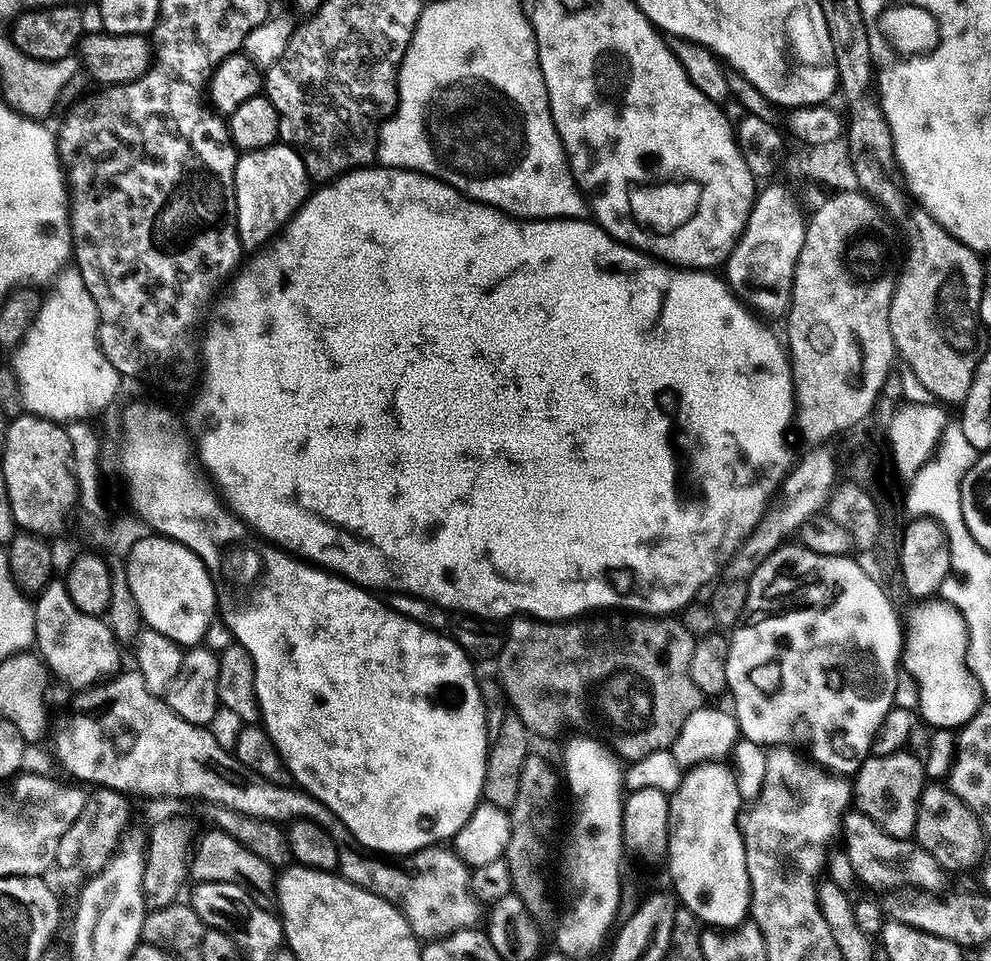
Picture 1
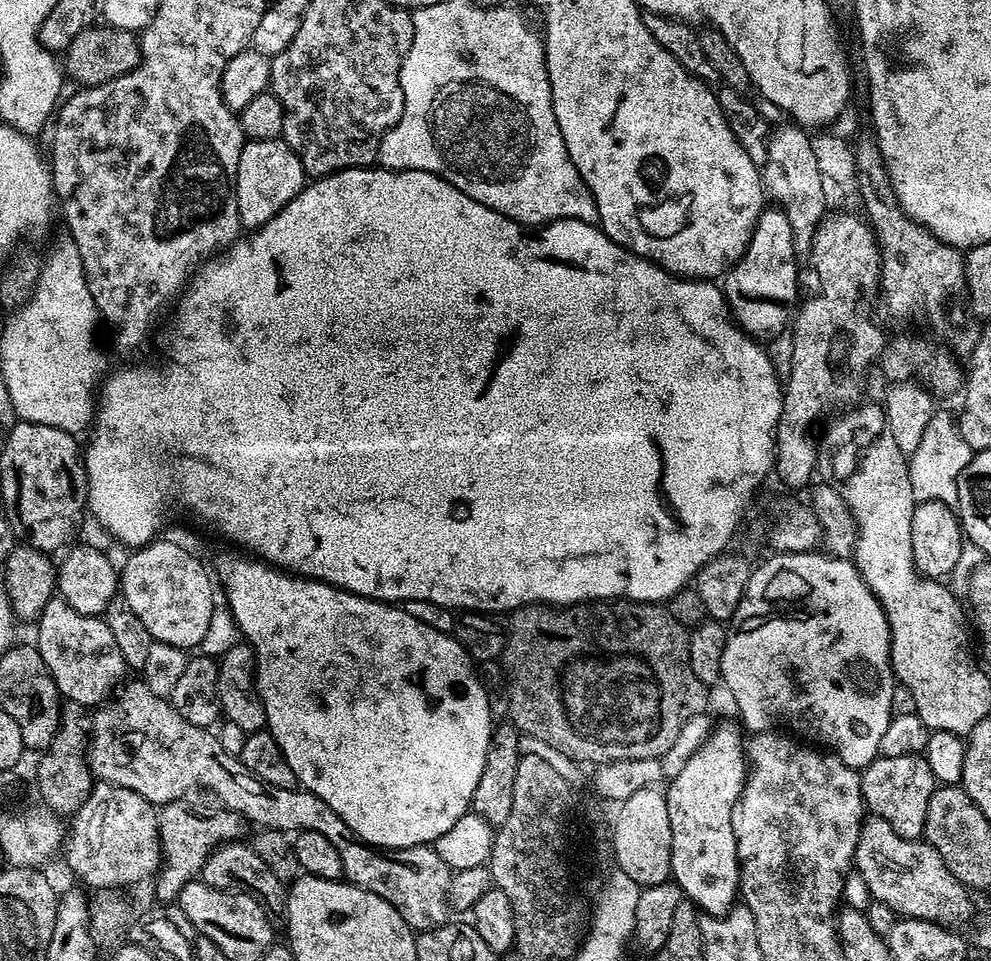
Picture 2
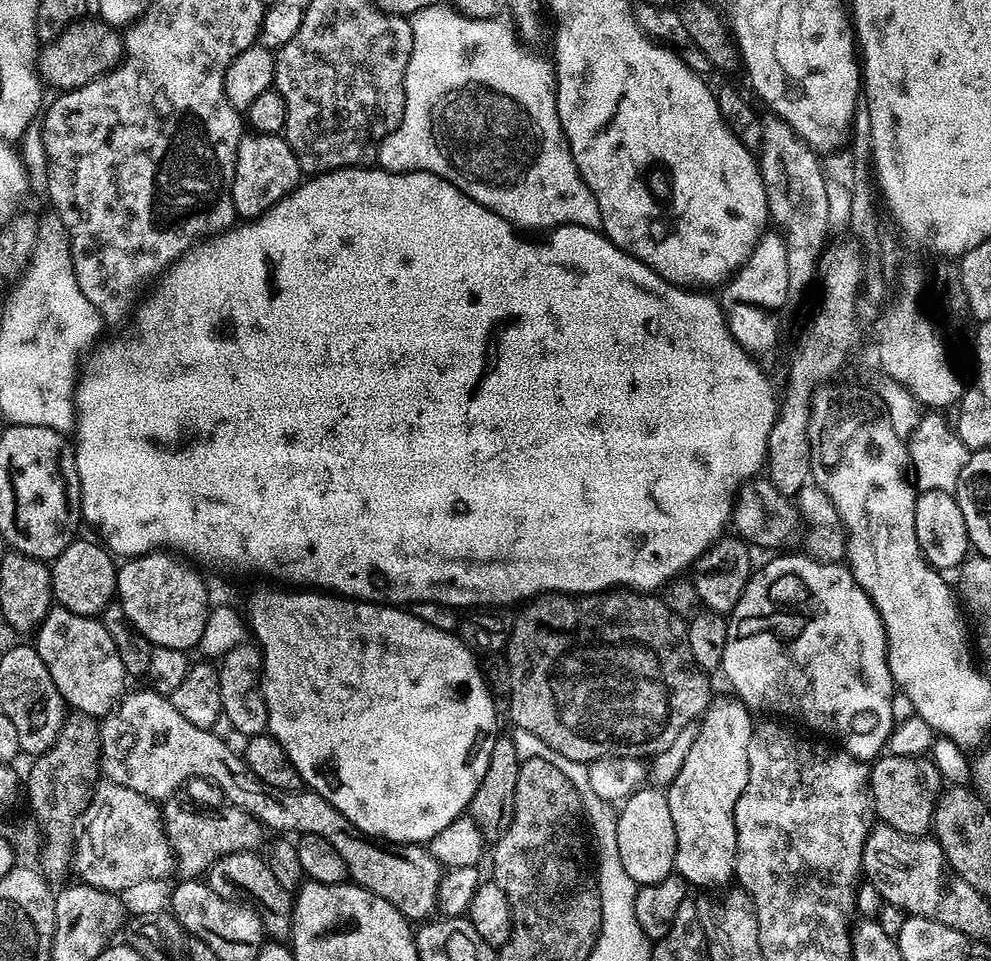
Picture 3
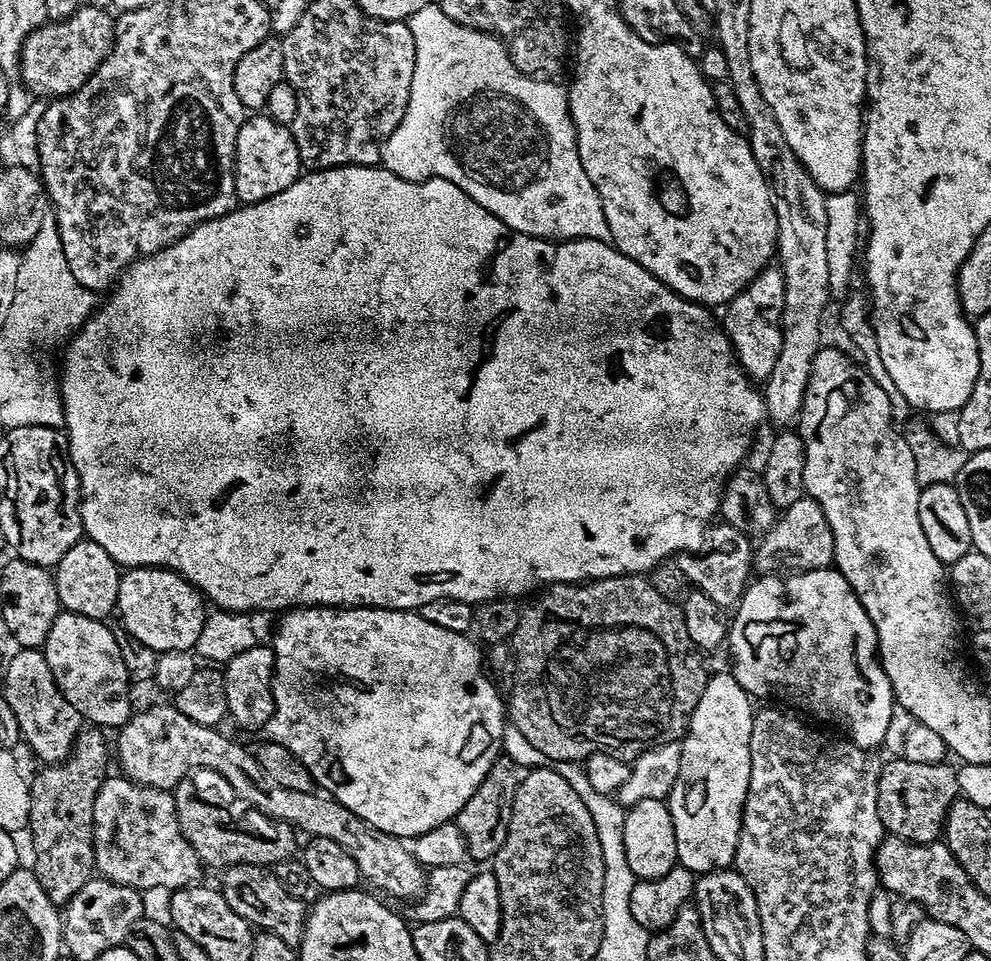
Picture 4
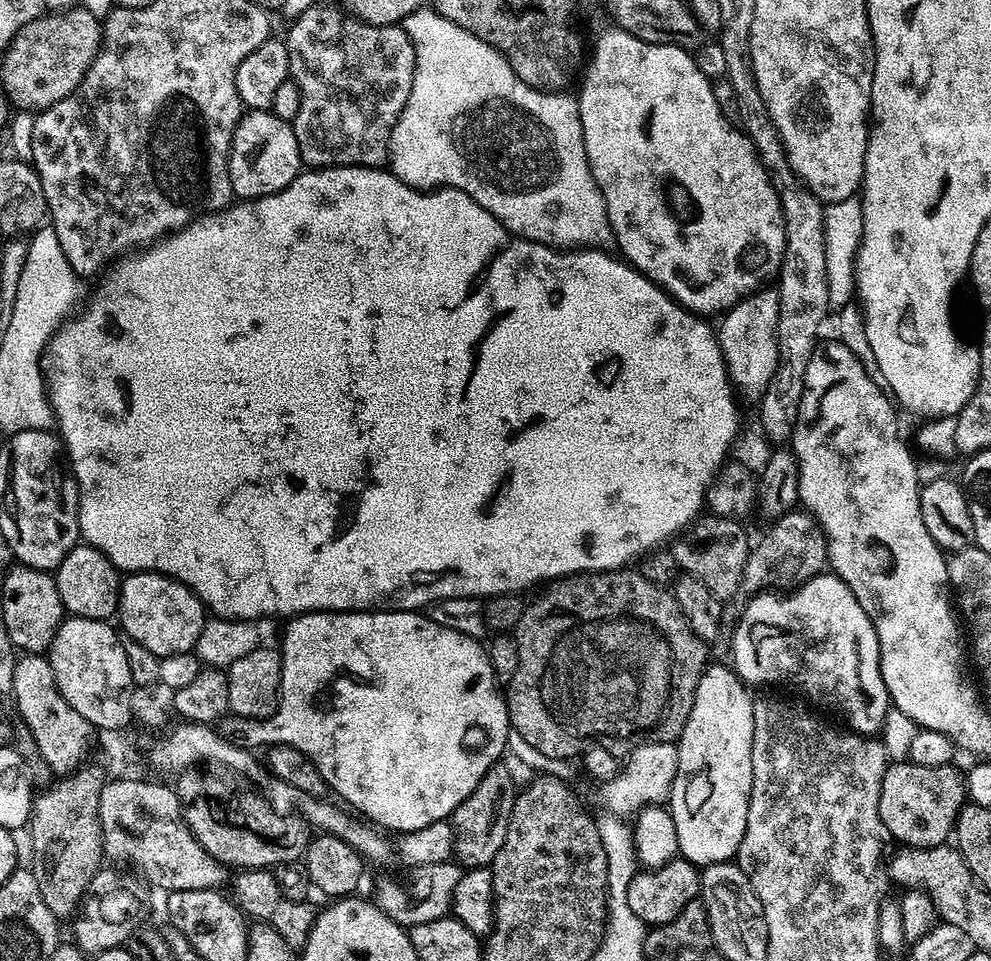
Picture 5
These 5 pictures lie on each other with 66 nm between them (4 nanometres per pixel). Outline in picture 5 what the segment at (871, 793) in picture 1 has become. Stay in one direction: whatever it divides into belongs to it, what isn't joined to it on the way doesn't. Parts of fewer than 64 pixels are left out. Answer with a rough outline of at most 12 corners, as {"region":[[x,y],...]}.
{"region":[[892,762],[878,814],[893,841],[933,848],[968,799],[952,764]]}

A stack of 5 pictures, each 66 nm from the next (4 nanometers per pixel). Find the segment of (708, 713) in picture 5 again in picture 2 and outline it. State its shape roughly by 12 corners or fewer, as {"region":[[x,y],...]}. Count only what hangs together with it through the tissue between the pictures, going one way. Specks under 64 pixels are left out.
{"region":[[717,723],[666,788],[671,879],[701,913],[737,903],[741,725]]}

